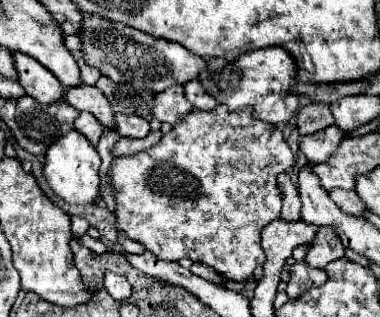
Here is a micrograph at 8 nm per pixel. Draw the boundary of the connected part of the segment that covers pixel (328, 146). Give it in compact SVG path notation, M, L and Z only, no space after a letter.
M333 124L333 126L327 126L325 130L303 136L299 144L307 160L311 164L319 164L319 162L325 162L337 150L337 146L341 144L341 138L347 138L347 136L349 136L347 132L339 130L339 126Z

